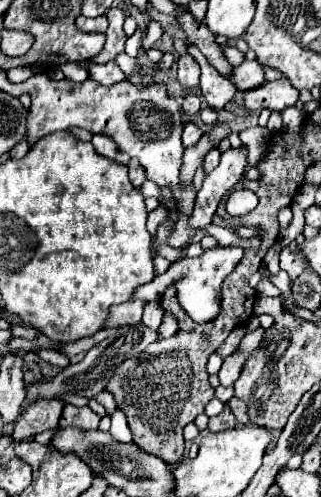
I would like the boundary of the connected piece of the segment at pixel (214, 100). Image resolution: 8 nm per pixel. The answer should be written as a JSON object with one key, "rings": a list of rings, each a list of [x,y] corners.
{"rings":[[[189,45],[188,54],[190,54],[201,67],[201,93],[205,97],[205,101],[209,103],[211,109],[221,111],[237,93],[235,85],[229,83],[229,79],[225,79],[206,57],[193,45]]]}

